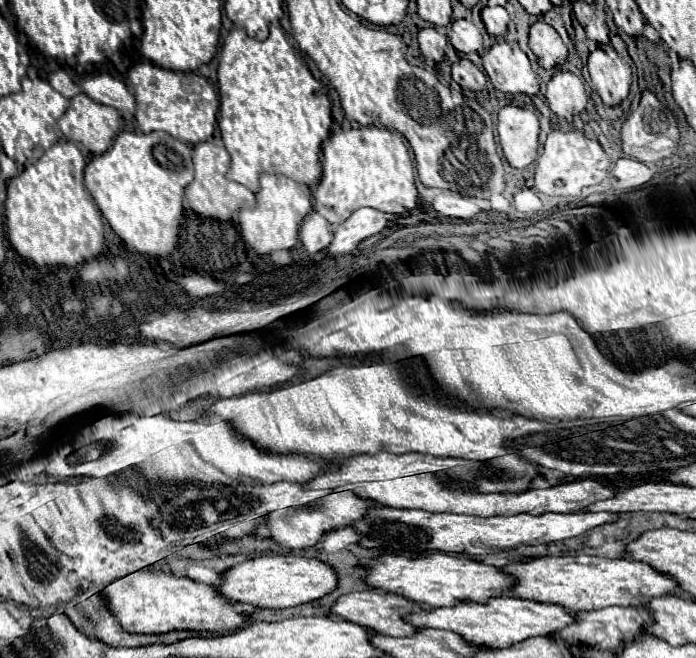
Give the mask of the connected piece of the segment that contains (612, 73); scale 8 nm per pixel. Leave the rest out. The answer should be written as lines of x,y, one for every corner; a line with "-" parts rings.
611,44
595,46
591,50
589,74
603,104
617,106
627,98
631,86
631,66
613,50

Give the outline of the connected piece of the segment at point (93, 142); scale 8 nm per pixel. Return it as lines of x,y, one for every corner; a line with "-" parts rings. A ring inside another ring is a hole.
81,92
71,98
69,110
57,124
67,140
81,142
93,154
103,154
121,132
123,120
115,108
97,104

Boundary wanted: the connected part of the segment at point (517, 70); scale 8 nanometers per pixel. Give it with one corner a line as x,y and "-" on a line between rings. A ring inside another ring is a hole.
507,42
491,46
483,56
483,68
491,84
509,94
539,94
539,78
531,68
527,54

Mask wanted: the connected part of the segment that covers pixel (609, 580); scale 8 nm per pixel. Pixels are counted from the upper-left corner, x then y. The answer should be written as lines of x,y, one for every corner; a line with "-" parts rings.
563,556
563,558
537,558
533,562
519,562
505,566
509,574
517,578
513,588
515,596
559,604
571,612
601,610
607,606
647,606
647,600
655,596
673,596
679,592
673,576
655,572
649,564
627,558
601,558
601,556

